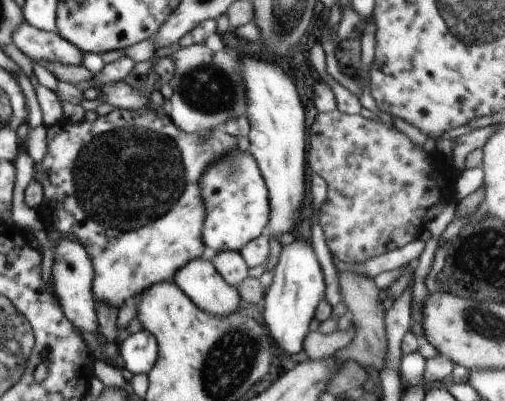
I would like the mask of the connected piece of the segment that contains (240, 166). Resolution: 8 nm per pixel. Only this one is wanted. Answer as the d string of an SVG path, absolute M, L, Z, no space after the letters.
M233 150L227 158L211 162L203 176L199 178L199 190L205 206L205 222L201 240L215 252L223 250L239 252L245 244L261 236L269 222L269 193L265 179L255 160L255 156L243 150Z

